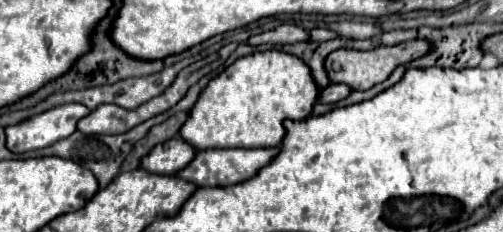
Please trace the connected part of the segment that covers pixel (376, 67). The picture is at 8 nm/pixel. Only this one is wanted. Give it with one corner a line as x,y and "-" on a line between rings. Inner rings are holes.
416,39
416,41
406,41
406,43
398,43
394,47
376,47
372,51
354,51
354,49
338,49
332,51
326,59
326,69
328,69
328,77
332,83
348,83
352,89
356,91
366,91
370,87
374,87
376,83
382,83
390,77
390,73
402,65
402,63
410,63
414,59
424,57
426,53
432,51
432,43
426,39

